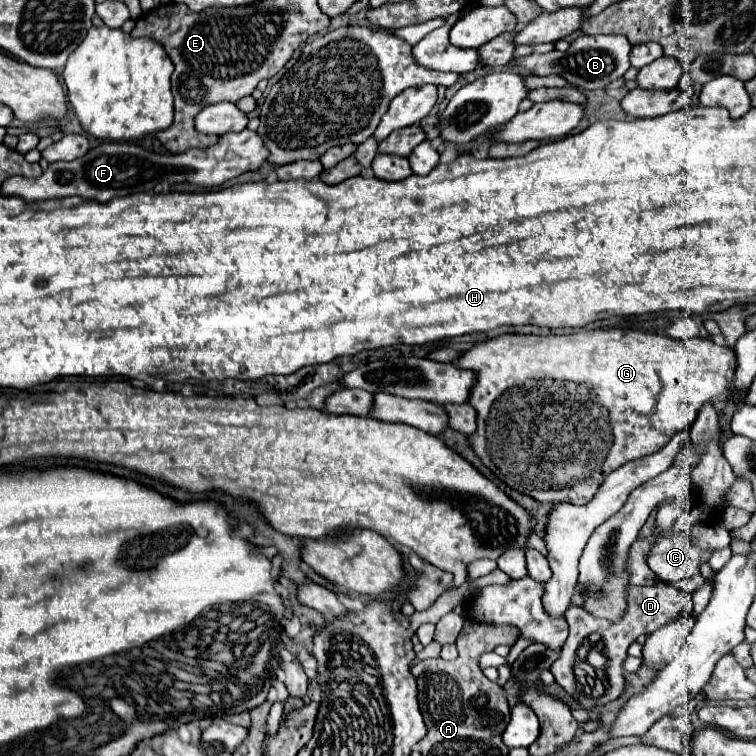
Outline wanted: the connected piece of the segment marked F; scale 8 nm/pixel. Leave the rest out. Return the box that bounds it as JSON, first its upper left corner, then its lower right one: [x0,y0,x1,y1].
[1,130,269,202]

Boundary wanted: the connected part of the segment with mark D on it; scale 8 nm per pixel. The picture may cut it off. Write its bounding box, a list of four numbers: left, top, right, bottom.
[551,582,691,710]

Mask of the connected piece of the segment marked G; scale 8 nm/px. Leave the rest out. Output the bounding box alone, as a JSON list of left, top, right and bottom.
[459,328,749,504]

